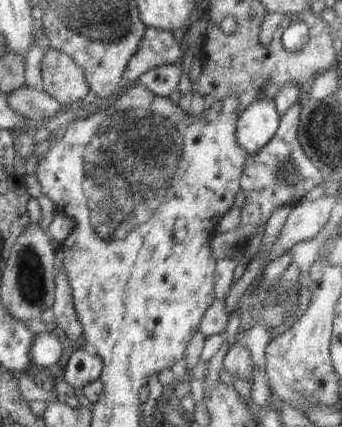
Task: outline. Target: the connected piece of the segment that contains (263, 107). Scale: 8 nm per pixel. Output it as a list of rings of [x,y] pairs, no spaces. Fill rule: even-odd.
[[[270,98],[255,100],[242,111],[235,129],[237,142],[248,155],[254,155],[264,147],[279,126],[280,114]]]

